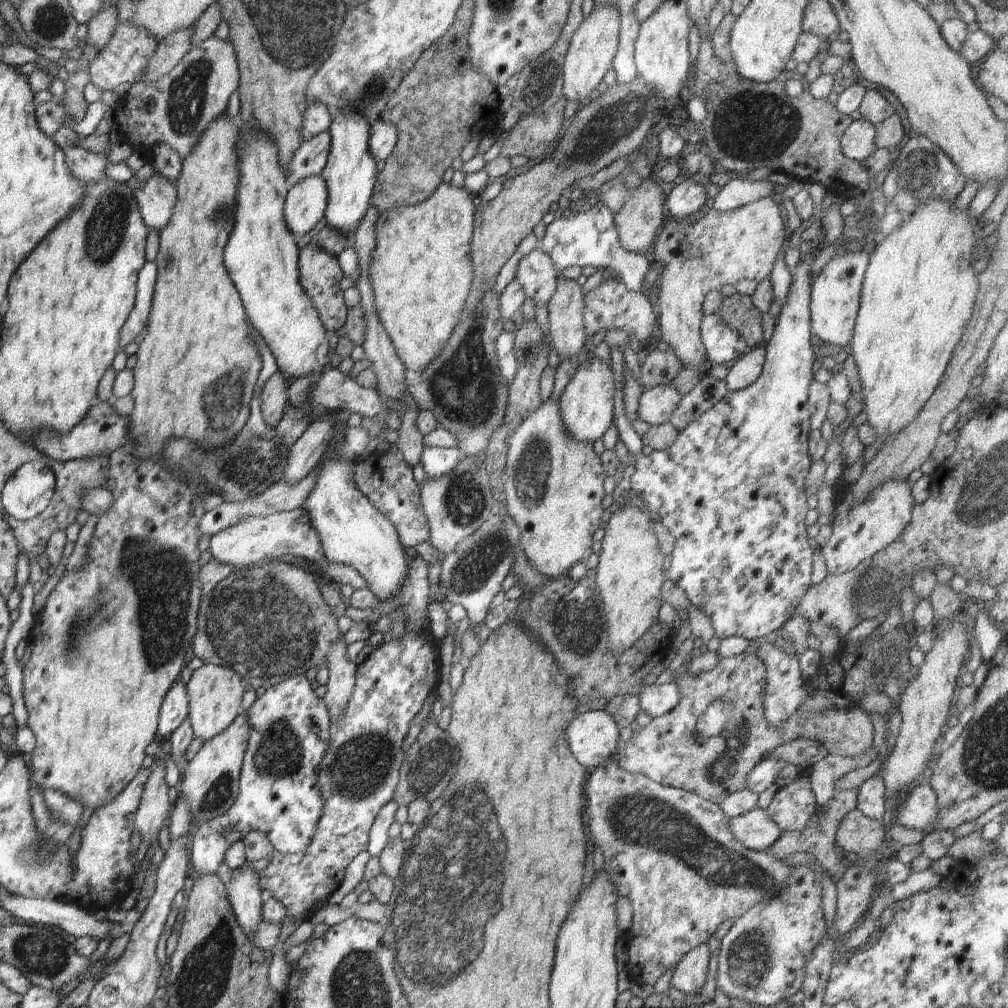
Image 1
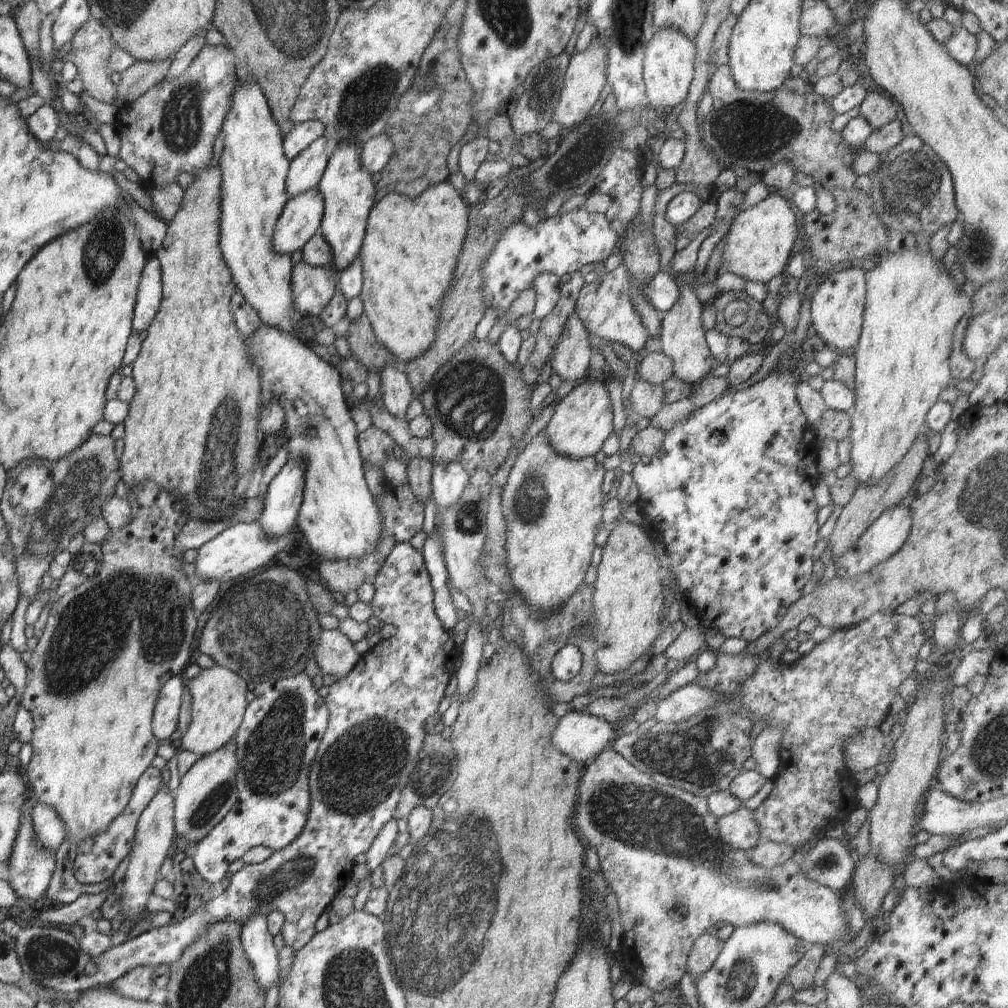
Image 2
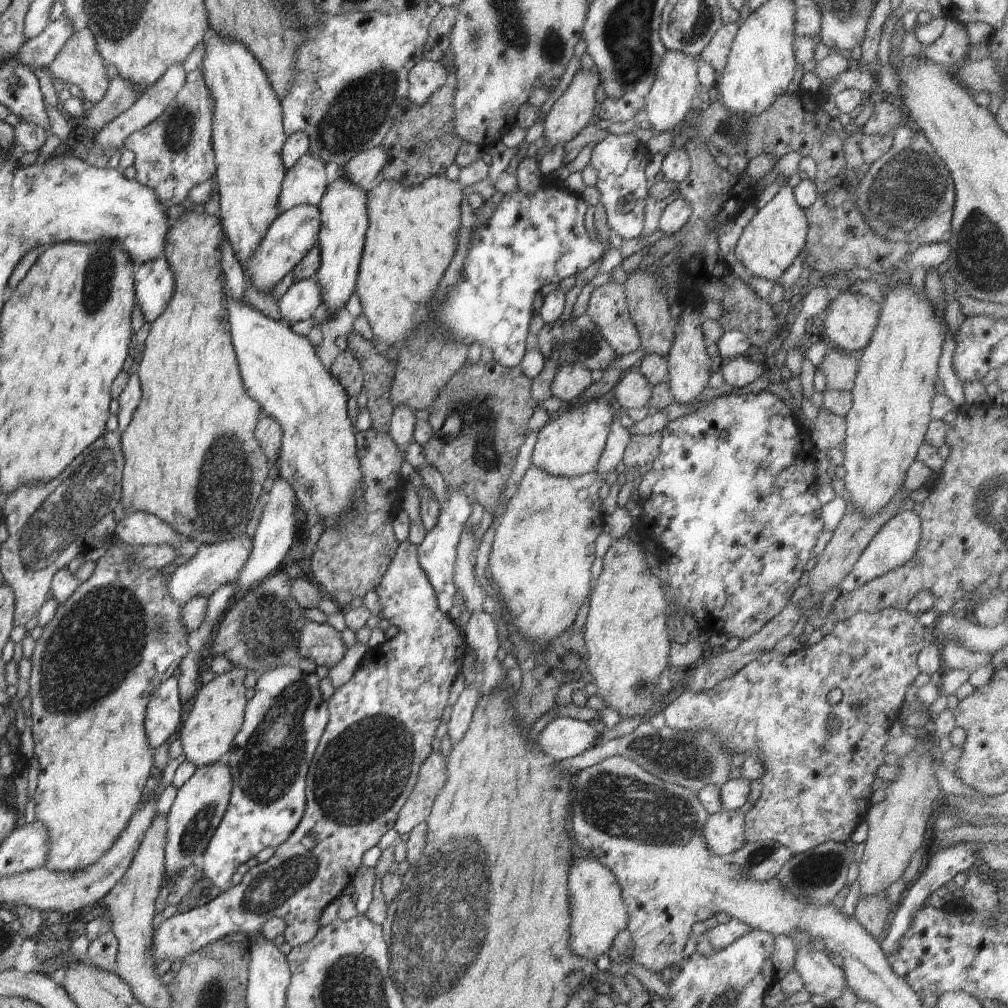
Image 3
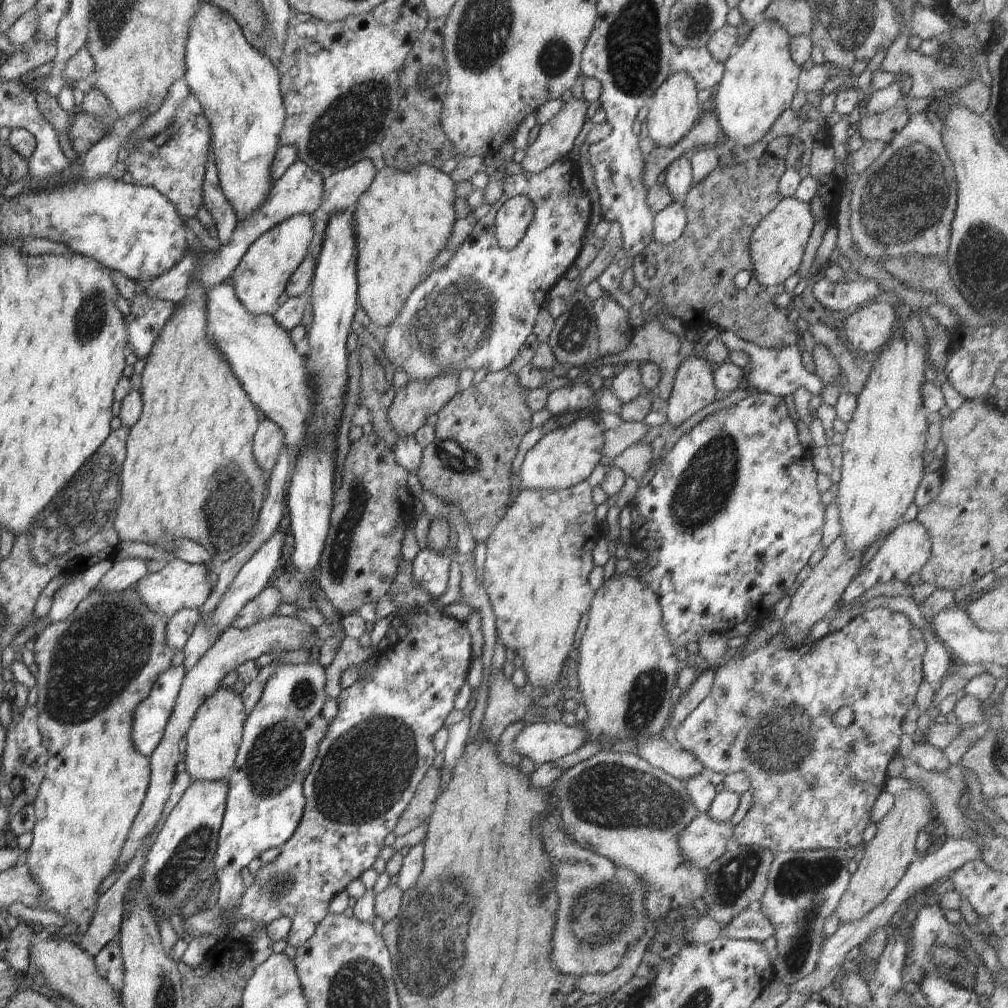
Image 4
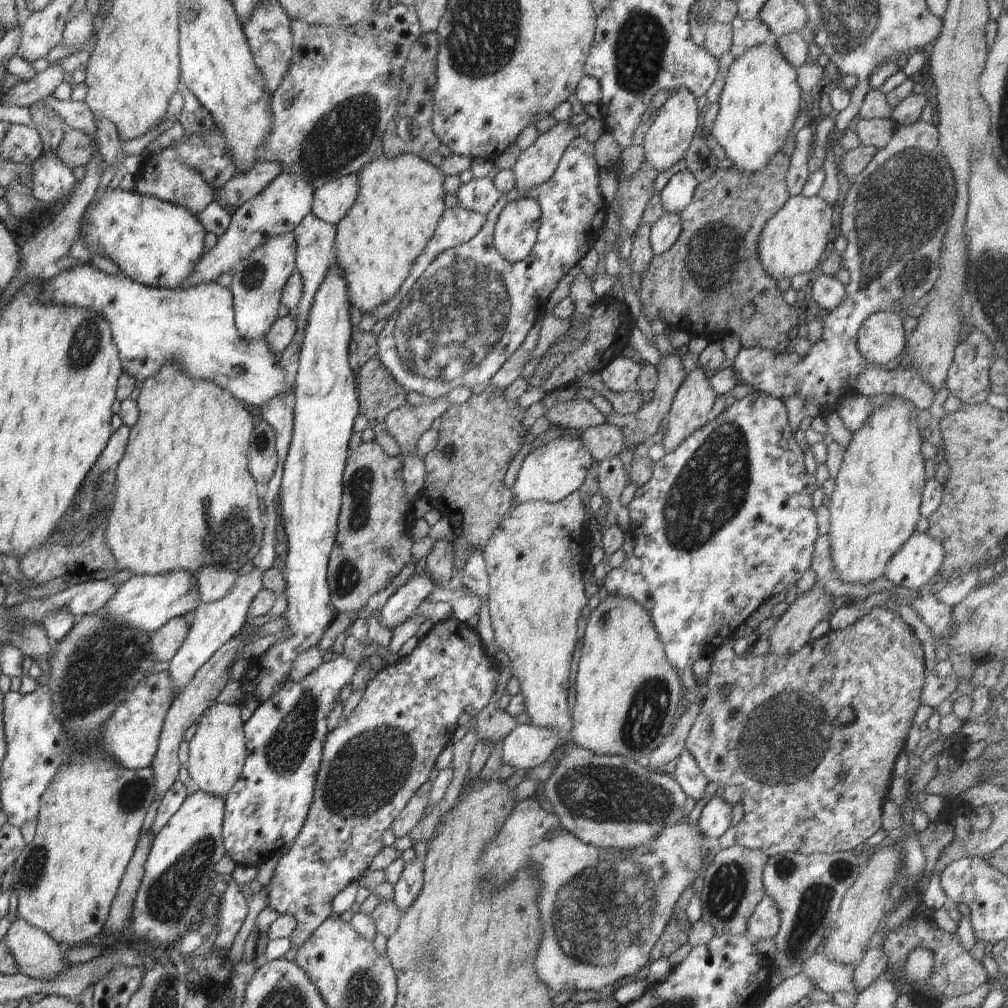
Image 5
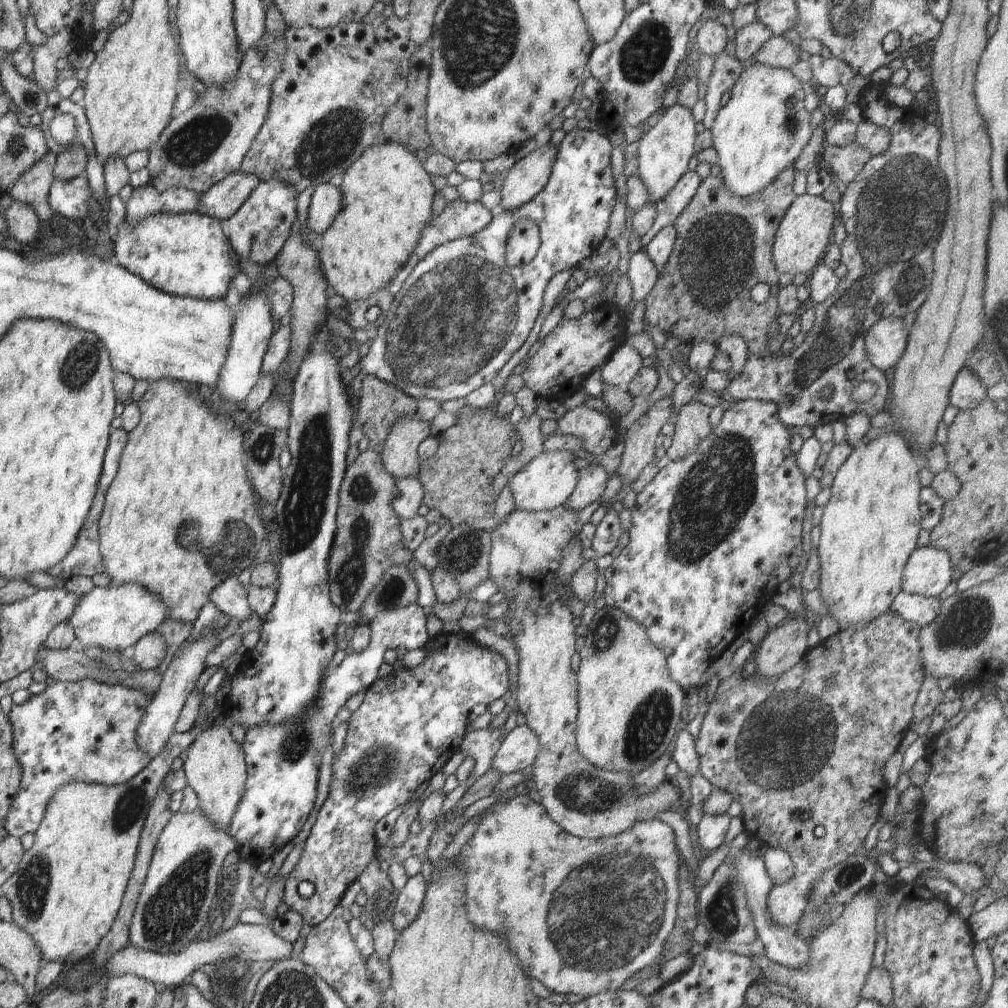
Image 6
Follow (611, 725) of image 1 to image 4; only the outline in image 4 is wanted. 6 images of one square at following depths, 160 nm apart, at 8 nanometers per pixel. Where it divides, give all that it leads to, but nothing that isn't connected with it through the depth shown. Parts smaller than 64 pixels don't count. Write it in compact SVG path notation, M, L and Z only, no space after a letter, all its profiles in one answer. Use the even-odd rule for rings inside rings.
M531 721L516 737L514 748L521 756L528 756L536 766L554 763L555 760L578 750L588 740L581 724L568 725Z

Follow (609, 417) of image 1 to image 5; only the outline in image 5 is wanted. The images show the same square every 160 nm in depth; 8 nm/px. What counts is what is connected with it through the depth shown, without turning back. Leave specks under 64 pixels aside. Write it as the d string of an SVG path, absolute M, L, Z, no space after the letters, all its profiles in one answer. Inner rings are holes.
M565 433L528 453L512 487L514 501L557 503L584 486L594 467L595 460L580 440L580 436L575 433Z

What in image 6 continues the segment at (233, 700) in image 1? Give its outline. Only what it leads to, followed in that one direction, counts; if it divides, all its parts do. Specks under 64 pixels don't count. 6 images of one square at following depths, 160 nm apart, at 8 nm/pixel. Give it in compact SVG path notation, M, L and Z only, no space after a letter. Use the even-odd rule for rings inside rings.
M212 723L201 729L194 742L187 748L187 760L183 762L183 771L187 784L198 795L203 813L225 832L230 824L237 804L243 799L246 788L247 762L241 744L234 741L230 732L232 725Z

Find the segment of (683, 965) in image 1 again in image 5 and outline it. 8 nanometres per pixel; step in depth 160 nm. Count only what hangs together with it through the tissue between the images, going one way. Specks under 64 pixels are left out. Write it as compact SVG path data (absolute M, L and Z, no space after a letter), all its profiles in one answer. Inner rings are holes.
M765 896L747 918L746 936L752 942L774 938L780 928L780 913L776 903Z

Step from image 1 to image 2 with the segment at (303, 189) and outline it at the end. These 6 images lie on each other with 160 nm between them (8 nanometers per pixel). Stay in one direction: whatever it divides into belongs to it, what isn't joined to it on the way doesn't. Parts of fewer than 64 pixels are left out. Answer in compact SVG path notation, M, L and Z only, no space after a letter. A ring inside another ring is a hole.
M318 186L289 199L275 226L275 251L292 255L301 250L319 232L323 210L324 199Z

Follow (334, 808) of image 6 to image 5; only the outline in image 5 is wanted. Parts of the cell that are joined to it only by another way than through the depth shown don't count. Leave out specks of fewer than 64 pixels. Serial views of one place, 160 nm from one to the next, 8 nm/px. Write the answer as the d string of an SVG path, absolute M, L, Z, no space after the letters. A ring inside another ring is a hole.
M456 618L444 619L434 624L430 631L419 639L411 654L407 654L406 657L400 657L398 661L387 665L377 676L370 680L362 699L348 715L348 718L342 716L339 723L325 736L323 757L317 770L312 804L306 820L298 836L294 839L294 844L276 864L269 884L264 886L264 890L267 892L266 904L272 907L279 915L290 915L296 919L296 928L289 936L294 945L301 947L310 938L310 935L333 913L332 900L334 900L334 897L341 890L344 890L348 884L360 879L366 873L374 857L385 847L382 844L382 834L386 832L387 828L391 828L391 824L396 820L398 814L404 810L416 790L431 778L430 773L436 767L438 755L451 742L450 739L455 728L459 725L457 722L458 716L462 714L468 704L480 706L490 702L494 692L496 692L499 676L500 672L496 670L496 664L494 664L492 657L486 654L478 632L467 623L458 621Z

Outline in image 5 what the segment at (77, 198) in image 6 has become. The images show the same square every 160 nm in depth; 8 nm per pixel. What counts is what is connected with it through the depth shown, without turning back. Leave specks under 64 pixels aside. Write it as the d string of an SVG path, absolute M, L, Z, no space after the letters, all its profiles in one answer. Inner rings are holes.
M55 152L40 155L30 166L31 186L29 191L33 193L35 200L56 202L68 198L68 192L74 190L72 186L74 182L77 182L74 174Z

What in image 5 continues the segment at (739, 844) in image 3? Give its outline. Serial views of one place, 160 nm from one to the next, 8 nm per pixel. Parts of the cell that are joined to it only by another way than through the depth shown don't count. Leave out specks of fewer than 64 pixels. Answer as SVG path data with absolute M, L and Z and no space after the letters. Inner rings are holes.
M530 798L516 802L501 830L502 832L499 831L495 838L496 842L491 843L484 851L481 859L482 868L488 874L492 874L494 880L498 880L500 884L510 880L526 864L530 864L542 878L544 888L538 900L538 908L542 912L544 936L536 958L536 970L540 980L544 980L554 992L560 993L565 990L600 990L626 976L636 974L640 968L649 964L650 951L665 929L666 923L671 919L676 901L696 880L709 850L703 845L705 836L698 826L689 824L686 820L667 826L652 843L640 845L635 849L601 849L580 842L570 832L562 830L556 813L547 812L537 801ZM550 830L558 832L556 838L552 840L546 838Z

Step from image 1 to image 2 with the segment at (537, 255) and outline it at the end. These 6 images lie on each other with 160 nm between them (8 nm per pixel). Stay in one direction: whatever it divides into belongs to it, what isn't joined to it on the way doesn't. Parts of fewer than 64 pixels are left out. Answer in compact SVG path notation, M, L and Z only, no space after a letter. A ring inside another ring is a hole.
M542 273L532 281L531 287L535 292L535 318L543 319L555 309L561 297L561 282L552 273Z

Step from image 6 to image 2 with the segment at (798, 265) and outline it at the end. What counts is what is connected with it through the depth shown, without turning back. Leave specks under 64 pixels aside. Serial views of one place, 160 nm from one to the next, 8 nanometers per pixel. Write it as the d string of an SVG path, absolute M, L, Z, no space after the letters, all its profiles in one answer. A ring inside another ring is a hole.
M771 193L762 202L740 211L725 235L723 262L717 271L717 278L725 272L732 272L746 280L767 283L775 276L784 274L788 258L793 256L790 252L794 241L801 239L795 216L784 198Z

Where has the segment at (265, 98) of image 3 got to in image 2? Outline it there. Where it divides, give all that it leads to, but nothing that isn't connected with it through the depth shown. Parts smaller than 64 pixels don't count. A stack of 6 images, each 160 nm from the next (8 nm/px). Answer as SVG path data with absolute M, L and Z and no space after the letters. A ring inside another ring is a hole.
M248 81L240 85L237 82L237 87L233 91L233 101L231 102L231 109L227 112L226 118L224 119L224 124L221 128L224 132L224 148L220 154L218 168L221 172L221 191L220 191L220 208L221 208L221 221L220 221L220 248L222 251L222 256L227 262L228 268L230 269L233 283L235 288L242 293L242 296L246 299L246 302L256 310L260 320L266 327L277 327L281 331L286 331L292 336L304 341L310 348L317 343L316 341L308 341L302 334L302 324L301 321L304 316L302 316L296 309L293 303L292 296L292 271L293 266L290 261L291 255L280 254L275 251L273 247L273 234L275 233L275 226L282 214L285 204L288 202L289 198L286 192L285 180L287 177L287 172L289 169L289 160L286 158L285 152L283 151L283 134L281 133L278 123L274 120L272 113L270 112L270 107L268 106L265 96L262 94L260 87L254 81Z

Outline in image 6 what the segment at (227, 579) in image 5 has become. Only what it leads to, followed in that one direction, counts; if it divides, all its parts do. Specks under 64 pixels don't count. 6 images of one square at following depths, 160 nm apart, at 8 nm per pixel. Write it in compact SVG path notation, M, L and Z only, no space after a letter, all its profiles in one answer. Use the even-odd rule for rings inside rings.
M230 576L211 590L209 600L215 604L218 610L225 612L231 619L243 622L253 611L246 596L246 589L238 581L238 577Z

